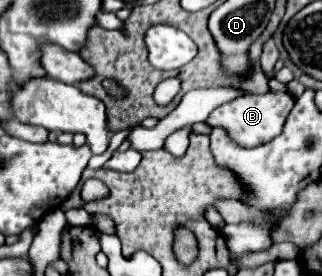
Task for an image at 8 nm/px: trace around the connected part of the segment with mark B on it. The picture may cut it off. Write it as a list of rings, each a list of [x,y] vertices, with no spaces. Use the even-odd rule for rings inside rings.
[[[268,92],[268,94],[260,94],[260,96],[240,96],[232,102],[226,102],[224,106],[218,106],[208,116],[206,122],[212,128],[220,126],[238,146],[254,148],[254,146],[270,142],[272,138],[276,138],[282,132],[282,126],[288,118],[292,106],[294,106],[294,98],[288,92]]]

